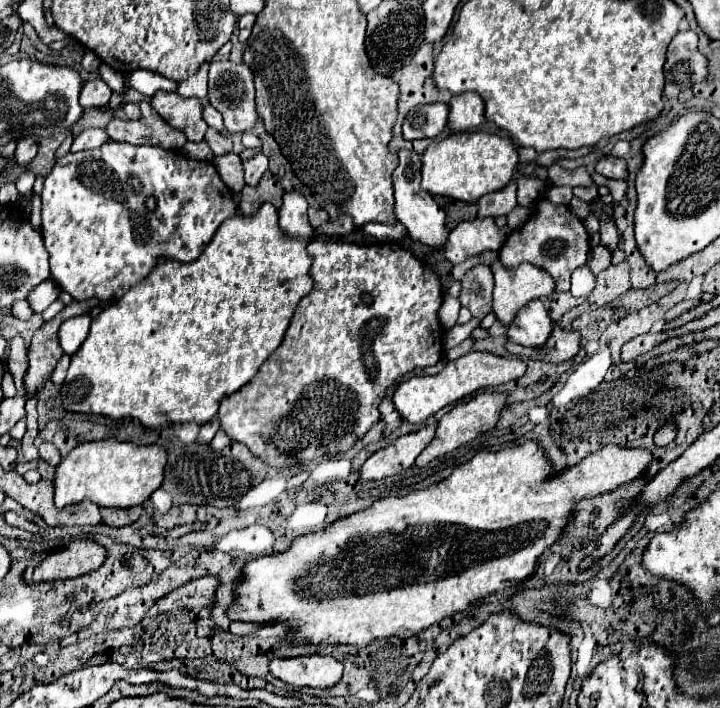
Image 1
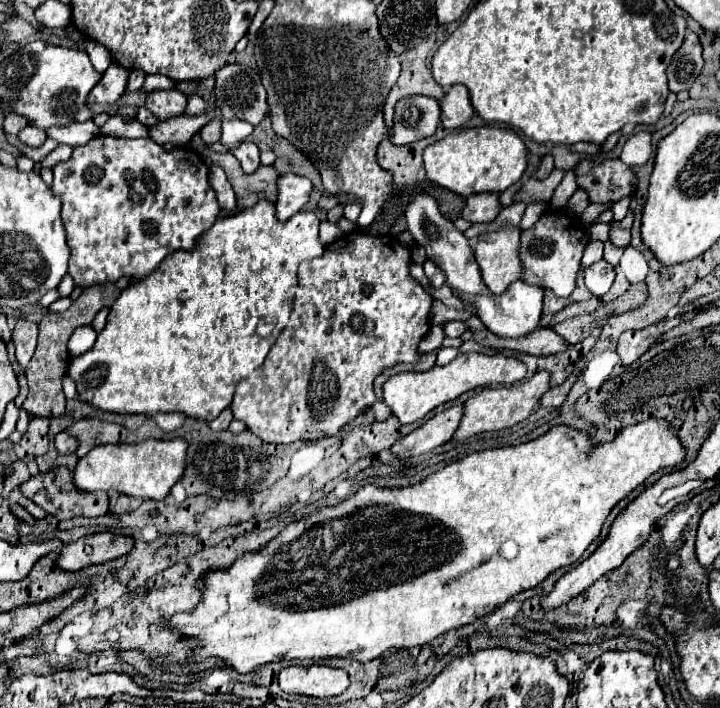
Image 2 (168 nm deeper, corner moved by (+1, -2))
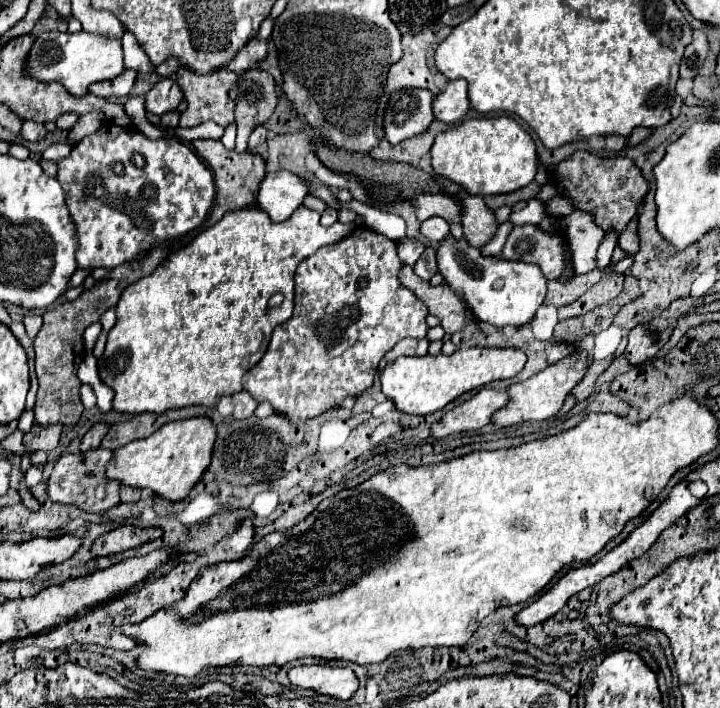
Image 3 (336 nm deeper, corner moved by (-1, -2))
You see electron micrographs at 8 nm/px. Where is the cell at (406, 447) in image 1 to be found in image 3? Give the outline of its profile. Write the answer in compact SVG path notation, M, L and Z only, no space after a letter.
M479 390L463 404L455 406L453 410L445 412L439 422L431 426L431 438L441 440L449 434L461 434L461 432L473 432L489 424L491 414L507 404L507 394L497 390Z

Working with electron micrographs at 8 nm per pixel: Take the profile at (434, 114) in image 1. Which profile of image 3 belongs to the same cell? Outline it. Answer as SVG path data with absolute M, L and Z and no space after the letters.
M407 88L407 90L397 90L385 108L385 136L387 140L395 146L407 138L415 138L415 134L423 134L431 122L435 120L433 116L433 94L429 90L421 88Z

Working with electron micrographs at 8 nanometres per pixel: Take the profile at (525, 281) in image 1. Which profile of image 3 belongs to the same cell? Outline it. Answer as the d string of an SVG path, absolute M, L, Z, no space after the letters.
M437 178L445 192L451 192L451 194L459 194L459 200L463 202L463 234L465 234L465 240L475 246L477 250L483 250L495 236L497 228L499 228L499 222L495 218L495 210L491 210L487 204L485 204L485 198L483 196L471 196L471 194L465 194L459 186L443 180L443 178Z

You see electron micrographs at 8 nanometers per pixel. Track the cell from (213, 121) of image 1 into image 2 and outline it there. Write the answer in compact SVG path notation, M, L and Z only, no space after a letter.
M189 96L189 100L187 100L187 108L185 108L185 114L187 114L187 116L197 116L197 114L205 112L209 106L211 106L211 104L205 102L203 98L199 98L199 96Z

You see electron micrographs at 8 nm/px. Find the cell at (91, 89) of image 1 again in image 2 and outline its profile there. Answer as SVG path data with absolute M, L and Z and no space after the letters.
M113 62L103 74L101 82L97 82L97 86L89 92L87 102L89 104L117 102L127 88L127 78L129 78L129 72L123 66L117 66L117 62Z

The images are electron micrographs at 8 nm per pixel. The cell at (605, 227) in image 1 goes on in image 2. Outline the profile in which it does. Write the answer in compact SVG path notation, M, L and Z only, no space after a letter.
M629 212L623 222L611 226L611 242L619 248L627 248L631 242L631 224L633 224L633 212Z

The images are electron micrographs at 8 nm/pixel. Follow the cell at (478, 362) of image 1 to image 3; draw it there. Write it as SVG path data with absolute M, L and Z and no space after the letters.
M465 348L451 356L401 356L385 366L379 380L383 394L395 404L399 412L427 416L473 388L493 380L507 380L517 376L523 370L525 360L525 354L515 348Z

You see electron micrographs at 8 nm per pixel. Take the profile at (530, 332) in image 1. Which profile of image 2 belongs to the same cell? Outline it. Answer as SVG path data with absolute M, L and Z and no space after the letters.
M419 194L413 198L407 206L407 230L413 234L415 242L427 250L427 258L437 264L439 270L447 276L447 286L453 290L457 298L467 302L469 306L475 308L477 316L481 322L497 336L507 336L507 338L519 338L523 334L533 332L539 326L541 320L541 308L543 308L543 290L539 286L527 284L523 280L517 280L505 290L505 294L493 294L483 278L481 270L475 262L473 250L469 246L469 240L457 232L451 220L443 218L435 200L427 194Z

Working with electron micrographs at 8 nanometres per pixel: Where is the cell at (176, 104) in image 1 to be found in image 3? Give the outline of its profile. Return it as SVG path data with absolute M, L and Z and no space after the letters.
M161 78L145 96L145 108L151 114L161 116L163 112L171 112L177 110L179 102L183 100L183 92L177 86L177 82L173 78Z

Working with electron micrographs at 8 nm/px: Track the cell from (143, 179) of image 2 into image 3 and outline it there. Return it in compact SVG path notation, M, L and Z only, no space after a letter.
M105 122L95 134L77 142L71 154L57 162L57 168L57 180L67 194L67 208L75 222L75 260L79 268L111 270L125 262L133 262L159 246L181 240L203 226L215 200L213 176L189 146L175 138L151 140L137 132L137 128L117 126L113 122Z

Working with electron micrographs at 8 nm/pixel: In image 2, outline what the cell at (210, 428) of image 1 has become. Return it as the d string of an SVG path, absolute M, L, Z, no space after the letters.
M225 408L209 426L211 426L213 430L225 430L225 428L231 424L231 420L233 420L233 412L231 412L229 408Z

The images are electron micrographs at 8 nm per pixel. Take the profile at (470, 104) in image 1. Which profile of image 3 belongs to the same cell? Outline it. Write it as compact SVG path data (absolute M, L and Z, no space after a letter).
M463 78L451 80L449 86L433 102L435 118L447 124L461 120L467 114L467 110L469 110L469 98L467 98L467 82Z

